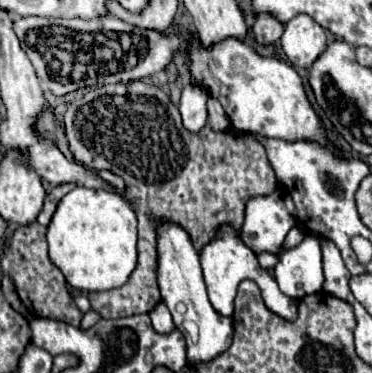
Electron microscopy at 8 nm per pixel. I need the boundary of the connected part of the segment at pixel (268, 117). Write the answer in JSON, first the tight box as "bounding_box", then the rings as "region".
{"bounding_box":[188,38,332,146],"region":[[[228,38],[210,46],[192,46],[188,52],[188,70],[190,78],[206,86],[208,94],[222,104],[234,128],[268,138],[284,138],[290,142],[316,140],[324,146],[332,146],[306,98],[298,72],[286,62],[260,56],[254,46],[240,38]]]}

